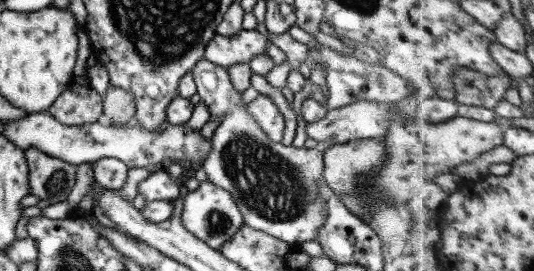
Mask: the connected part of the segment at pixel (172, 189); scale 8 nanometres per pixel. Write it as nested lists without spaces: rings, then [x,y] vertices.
[[[164,167],[158,171],[150,169],[150,175],[138,183],[138,195],[142,195],[147,203],[157,200],[176,201],[180,186]]]

